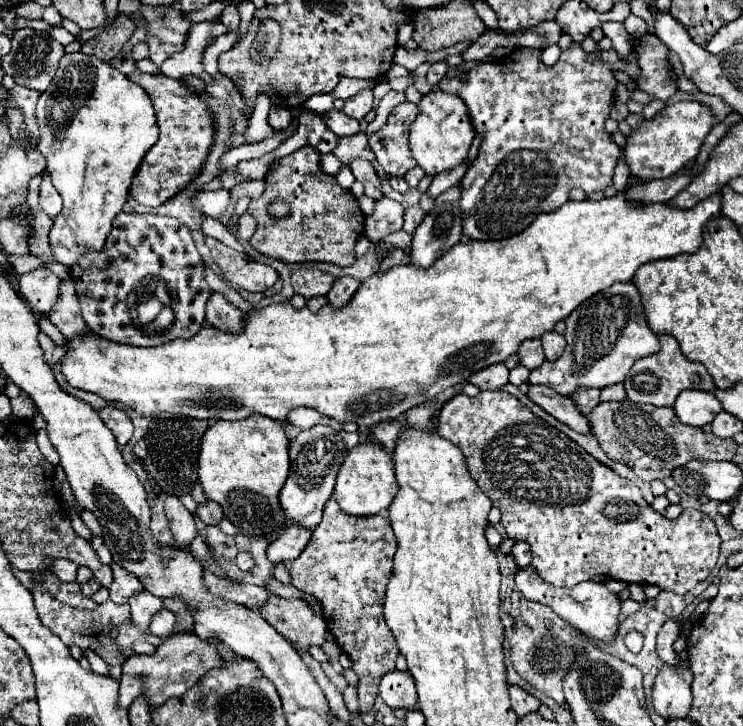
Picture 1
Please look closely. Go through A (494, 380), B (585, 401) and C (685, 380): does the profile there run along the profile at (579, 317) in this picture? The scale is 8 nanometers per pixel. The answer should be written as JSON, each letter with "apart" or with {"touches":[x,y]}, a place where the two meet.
{"A":"apart","B":{"touches":[585,387]},"C":{"touches":[644,357]}}

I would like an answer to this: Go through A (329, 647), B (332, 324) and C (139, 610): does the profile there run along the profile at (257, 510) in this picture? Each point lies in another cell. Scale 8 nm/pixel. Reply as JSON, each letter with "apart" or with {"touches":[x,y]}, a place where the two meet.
{"A":"apart","B":{"touches":[252,415]},"C":"apart"}

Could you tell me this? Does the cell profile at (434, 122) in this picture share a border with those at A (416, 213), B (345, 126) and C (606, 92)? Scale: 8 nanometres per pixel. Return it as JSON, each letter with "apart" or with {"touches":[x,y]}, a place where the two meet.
{"A":"apart","B":"apart","C":{"touches":[464,106]}}

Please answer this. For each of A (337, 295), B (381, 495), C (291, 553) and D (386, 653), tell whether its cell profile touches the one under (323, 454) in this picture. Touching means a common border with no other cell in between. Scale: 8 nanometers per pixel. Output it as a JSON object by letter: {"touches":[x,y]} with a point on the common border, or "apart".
{"A":"apart","B":{"touches":[341,466]},"C":{"touches":[299,526]},"D":{"touches":[324,507]}}

